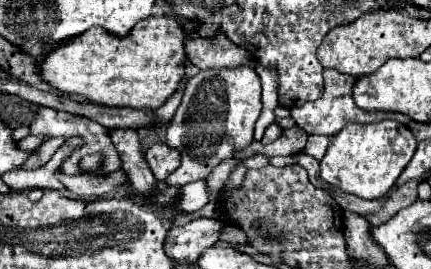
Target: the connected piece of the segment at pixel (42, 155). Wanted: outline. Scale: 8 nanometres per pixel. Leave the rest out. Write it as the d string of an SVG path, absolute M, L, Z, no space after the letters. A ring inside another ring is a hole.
M62 136L45 141L33 151L32 156L28 158L23 168L33 170L45 165L52 155L64 144L64 141L64 137Z

